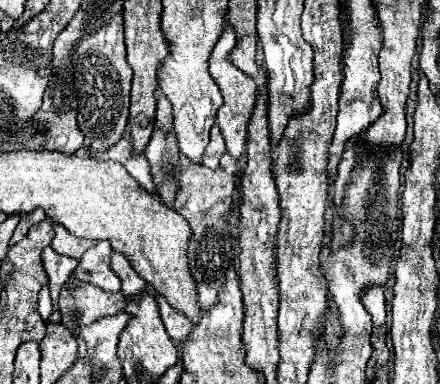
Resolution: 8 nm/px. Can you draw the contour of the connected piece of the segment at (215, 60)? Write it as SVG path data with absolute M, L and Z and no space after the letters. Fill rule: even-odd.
M225 26L219 42L215 44L209 58L209 72L213 76L213 80L217 82L219 88L221 88L221 94L223 94L223 106L217 110L217 122L219 122L219 128L221 128L221 134L225 138L225 144L227 144L227 152L237 160L239 168L245 168L245 142L247 142L247 124L249 124L249 118L251 118L251 110L255 106L255 94L257 94L257 84L253 78L249 78L247 74L243 74L241 70L237 70L231 62L227 62L227 54L233 50L235 46L235 32L231 30L231 26Z

